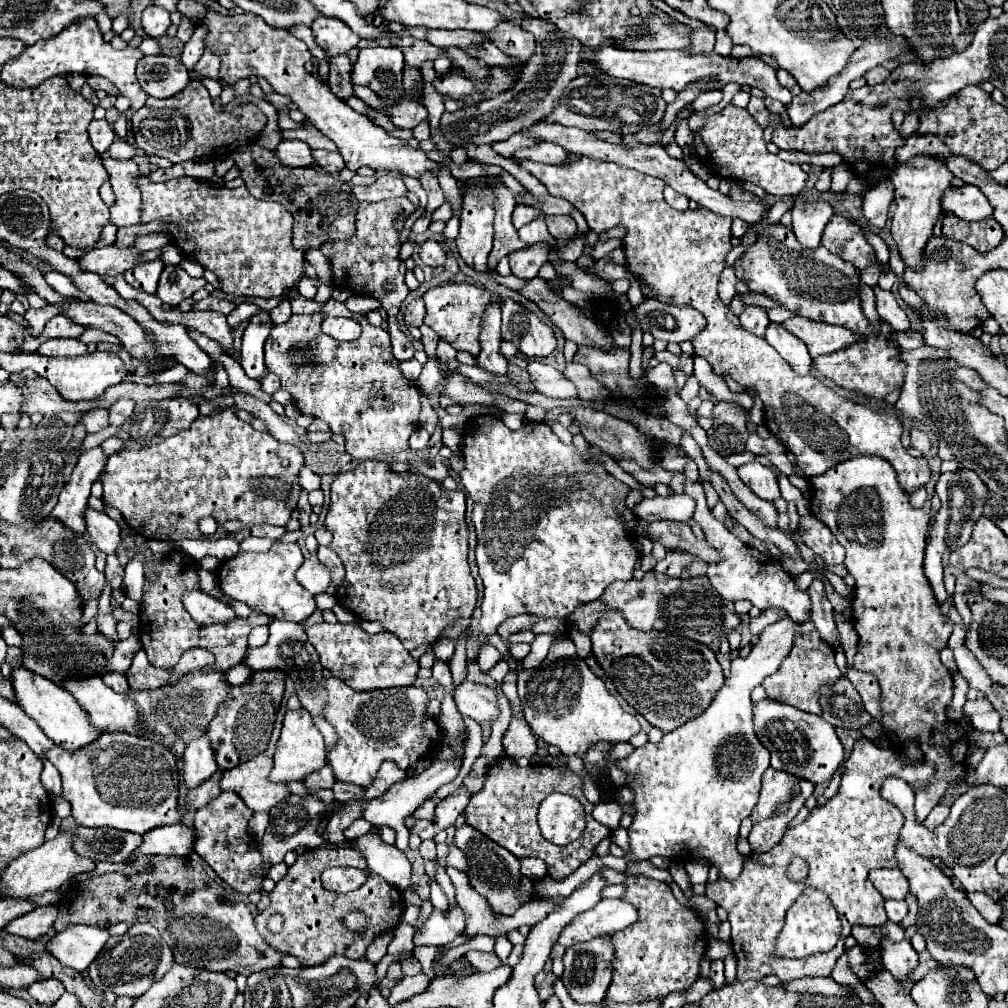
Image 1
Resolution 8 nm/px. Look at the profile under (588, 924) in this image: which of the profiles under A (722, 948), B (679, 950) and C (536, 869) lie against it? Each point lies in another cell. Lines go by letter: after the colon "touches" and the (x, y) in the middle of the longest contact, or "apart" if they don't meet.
A: apart
B: touches (637, 914)
C: apart

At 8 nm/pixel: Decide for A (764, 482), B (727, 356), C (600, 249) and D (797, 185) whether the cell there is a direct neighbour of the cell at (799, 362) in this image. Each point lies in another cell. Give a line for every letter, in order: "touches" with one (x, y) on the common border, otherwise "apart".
A: apart
B: touches (783, 357)
C: apart
D: apart

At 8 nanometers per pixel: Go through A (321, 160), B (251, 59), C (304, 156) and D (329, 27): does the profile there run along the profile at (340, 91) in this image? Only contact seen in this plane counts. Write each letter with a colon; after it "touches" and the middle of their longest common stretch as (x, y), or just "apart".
A: apart
B: touches (333, 93)
C: apart
D: touches (337, 55)

